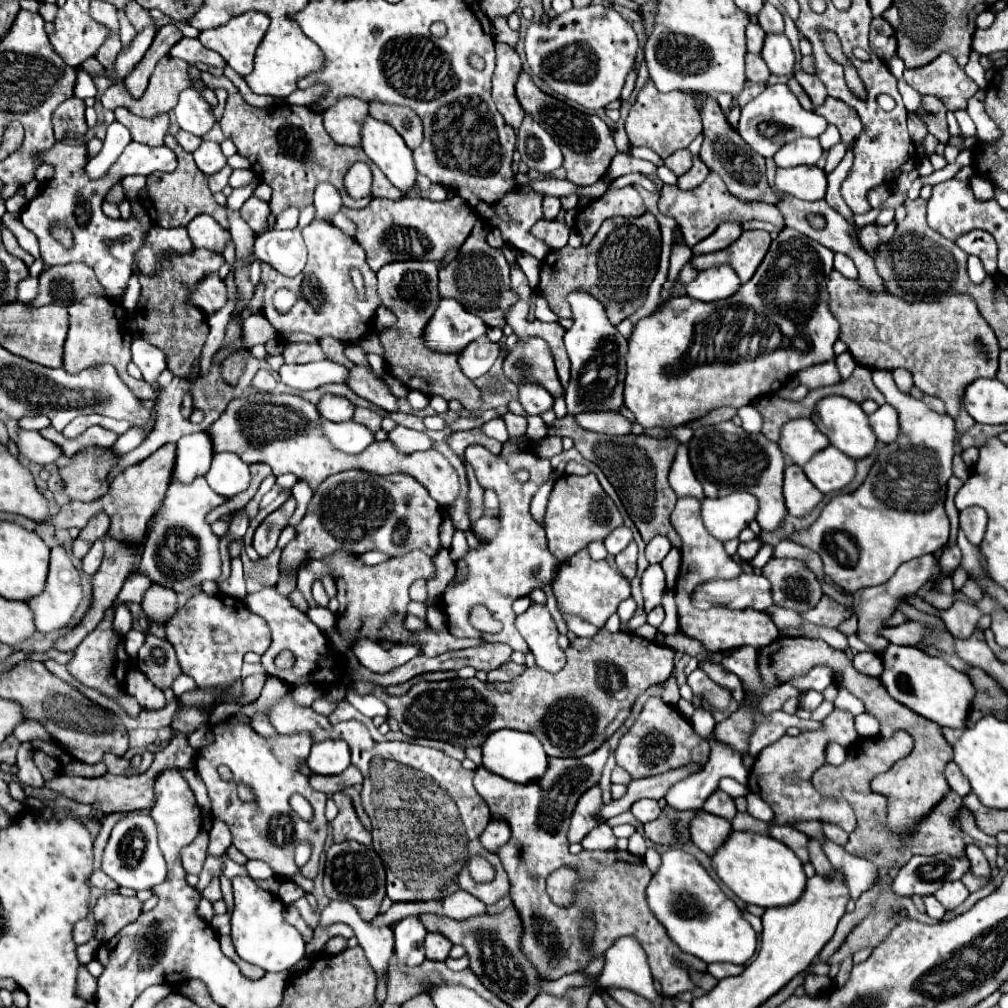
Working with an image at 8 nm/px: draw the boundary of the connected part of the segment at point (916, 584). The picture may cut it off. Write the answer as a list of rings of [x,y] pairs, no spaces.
[[[925,555],[925,557],[919,557],[919,559],[911,559],[907,563],[903,563],[897,573],[883,585],[877,585],[877,587],[867,587],[867,589],[859,589],[855,593],[851,593],[853,597],[853,607],[851,607],[851,613],[857,617],[857,637],[869,645],[871,649],[875,649],[879,655],[883,655],[883,651],[887,651],[889,647],[889,641],[881,635],[881,631],[887,627],[885,621],[891,619],[891,615],[895,613],[895,603],[899,603],[905,595],[911,595],[915,593],[935,571],[939,571],[939,565],[937,561],[933,559],[933,555]]]

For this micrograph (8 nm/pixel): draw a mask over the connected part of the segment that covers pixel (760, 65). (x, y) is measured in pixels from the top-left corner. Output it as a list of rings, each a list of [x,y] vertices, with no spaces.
[[[747,53],[745,57],[747,61],[747,79],[753,81],[753,83],[761,83],[761,85],[767,85],[767,79],[771,77],[767,65],[763,63],[763,59],[759,55],[753,55],[753,53]]]

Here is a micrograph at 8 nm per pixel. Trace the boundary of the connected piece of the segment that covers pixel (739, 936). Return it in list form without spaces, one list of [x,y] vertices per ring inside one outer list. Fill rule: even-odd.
[[[681,849],[665,851],[657,873],[647,885],[645,897],[649,909],[681,951],[695,955],[705,963],[721,961],[745,965],[753,957],[757,949],[757,935],[753,927],[743,919],[743,911],[727,899],[721,887],[691,853]]]

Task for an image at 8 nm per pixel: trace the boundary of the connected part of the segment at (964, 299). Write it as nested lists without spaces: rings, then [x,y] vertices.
[[[831,271],[829,283],[829,311],[841,325],[839,339],[847,343],[847,349],[855,357],[855,361],[869,369],[887,369],[893,371],[903,367],[913,373],[915,385],[933,397],[939,397],[947,405],[947,413],[957,419],[959,415],[959,399],[963,399],[963,387],[973,383],[979,377],[995,377],[997,359],[999,359],[999,343],[989,327],[989,323],[979,313],[975,301],[969,295],[947,295],[943,301],[933,303],[907,303],[889,293],[869,293],[857,280],[845,279],[839,271]]]

